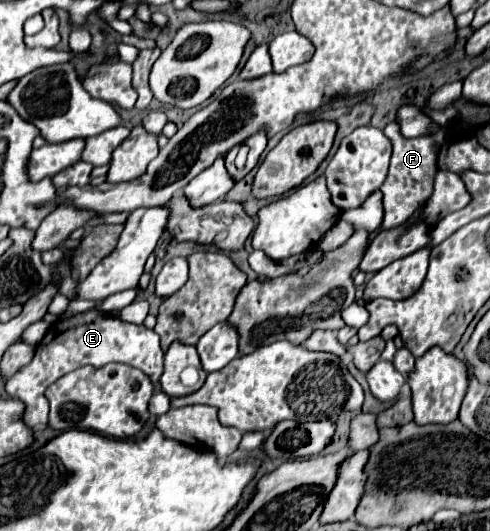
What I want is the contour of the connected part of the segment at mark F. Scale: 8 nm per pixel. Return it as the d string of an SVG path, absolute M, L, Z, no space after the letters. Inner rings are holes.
M390 121L384 127L384 135L392 143L392 161L390 161L388 179L380 189L384 193L384 221L380 225L380 231L388 231L388 229L396 229L396 227L404 225L414 215L414 211L424 207L424 203L430 199L432 187L434 187L434 177L438 173L436 147L448 139L446 129L438 129L434 133L422 135L422 137L406 139L400 133L398 121Z

